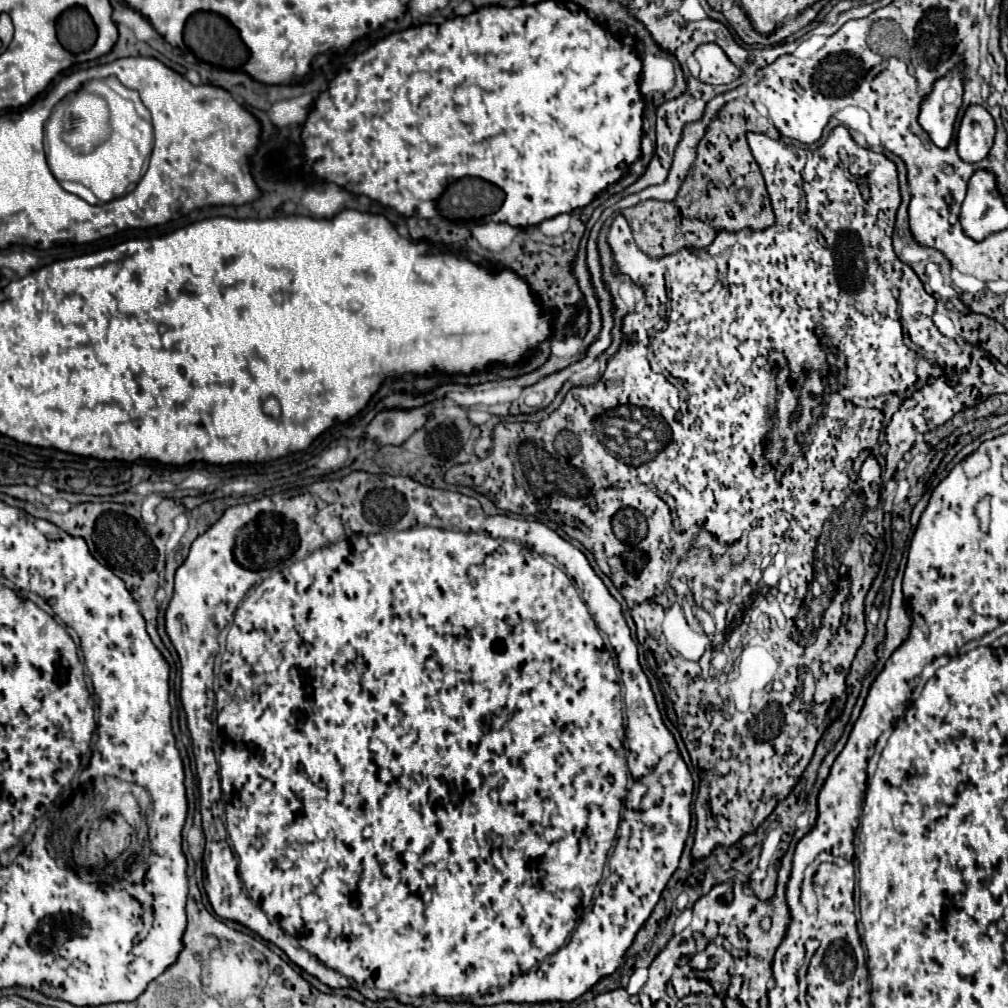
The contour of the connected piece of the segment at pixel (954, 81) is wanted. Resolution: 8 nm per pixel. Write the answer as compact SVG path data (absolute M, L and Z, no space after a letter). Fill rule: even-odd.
M956 68L952 78L936 82L930 96L926 96L920 110L920 126L930 134L938 148L946 148L952 138L952 126L962 104L962 70Z

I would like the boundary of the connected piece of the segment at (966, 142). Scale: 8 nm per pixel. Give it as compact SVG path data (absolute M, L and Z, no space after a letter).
M970 104L958 126L958 154L968 162L978 162L988 154L994 142L994 120L990 112L978 104Z

